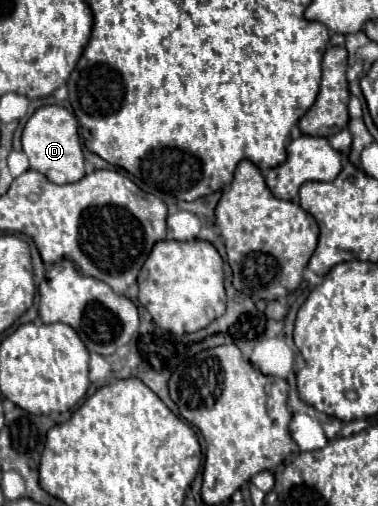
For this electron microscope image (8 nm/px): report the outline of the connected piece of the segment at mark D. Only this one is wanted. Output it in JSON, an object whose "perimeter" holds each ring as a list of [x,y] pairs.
{"perimeter":[[[44,105],[34,111],[22,131],[22,149],[30,159],[30,167],[46,175],[56,185],[74,183],[84,177],[84,155],[78,137],[78,121],[60,105]]]}

